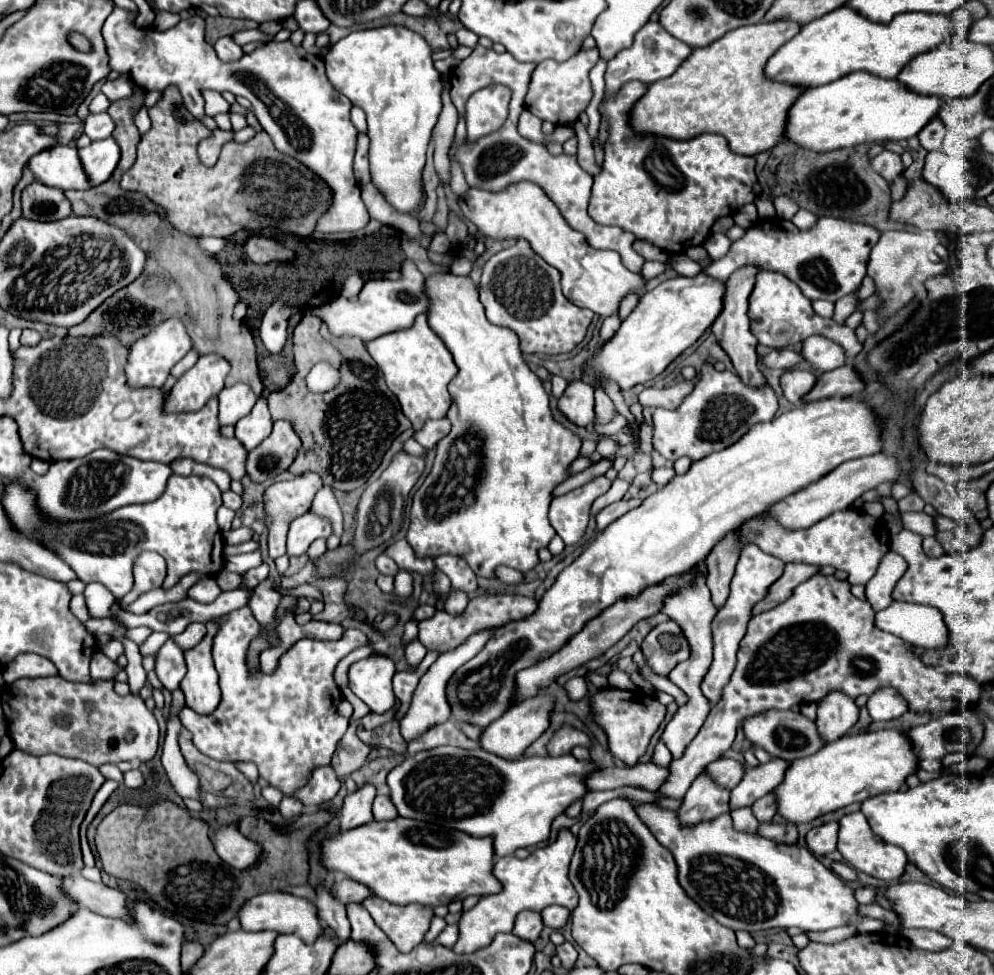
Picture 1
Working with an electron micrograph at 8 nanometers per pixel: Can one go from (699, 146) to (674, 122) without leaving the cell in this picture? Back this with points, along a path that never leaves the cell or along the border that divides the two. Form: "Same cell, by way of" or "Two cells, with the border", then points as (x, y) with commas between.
Two cells, with the border (650, 136), (673, 139), (674, 141), (689, 141), (704, 133), (715, 133), (723, 135), (726, 139)

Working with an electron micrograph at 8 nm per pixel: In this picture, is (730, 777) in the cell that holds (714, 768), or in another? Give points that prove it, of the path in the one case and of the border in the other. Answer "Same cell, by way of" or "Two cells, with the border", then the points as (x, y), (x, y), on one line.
Same cell, by way of (724, 768)

